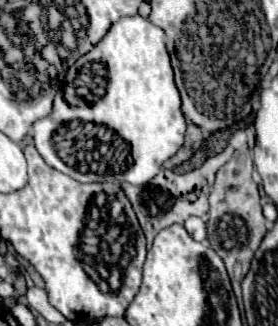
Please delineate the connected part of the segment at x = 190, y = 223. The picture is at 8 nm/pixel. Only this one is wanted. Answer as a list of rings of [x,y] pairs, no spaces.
[[[189,217],[185,221],[185,229],[187,233],[195,239],[195,241],[205,241],[207,239],[207,229],[205,229],[205,221],[199,217]]]

